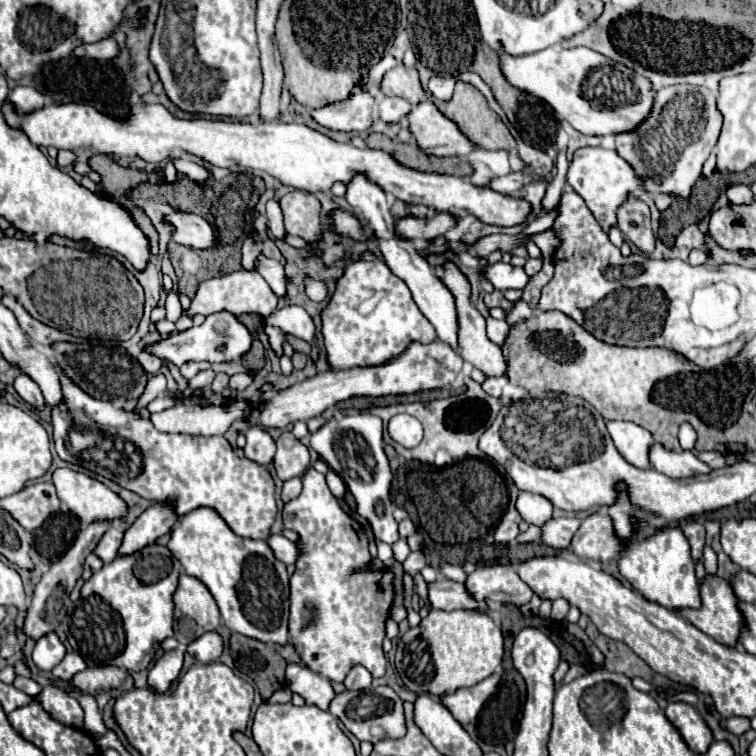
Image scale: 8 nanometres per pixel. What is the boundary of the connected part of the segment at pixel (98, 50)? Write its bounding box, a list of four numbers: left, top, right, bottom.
[74,37,118,59]

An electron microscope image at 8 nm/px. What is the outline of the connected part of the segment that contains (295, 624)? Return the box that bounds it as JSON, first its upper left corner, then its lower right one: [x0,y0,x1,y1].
[282,467,394,683]

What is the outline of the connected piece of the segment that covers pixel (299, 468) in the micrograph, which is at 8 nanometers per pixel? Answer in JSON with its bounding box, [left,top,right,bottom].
[274,431,310,481]

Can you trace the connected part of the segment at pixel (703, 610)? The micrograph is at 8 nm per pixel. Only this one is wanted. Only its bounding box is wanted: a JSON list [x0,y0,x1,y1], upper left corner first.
[678,577,744,647]

